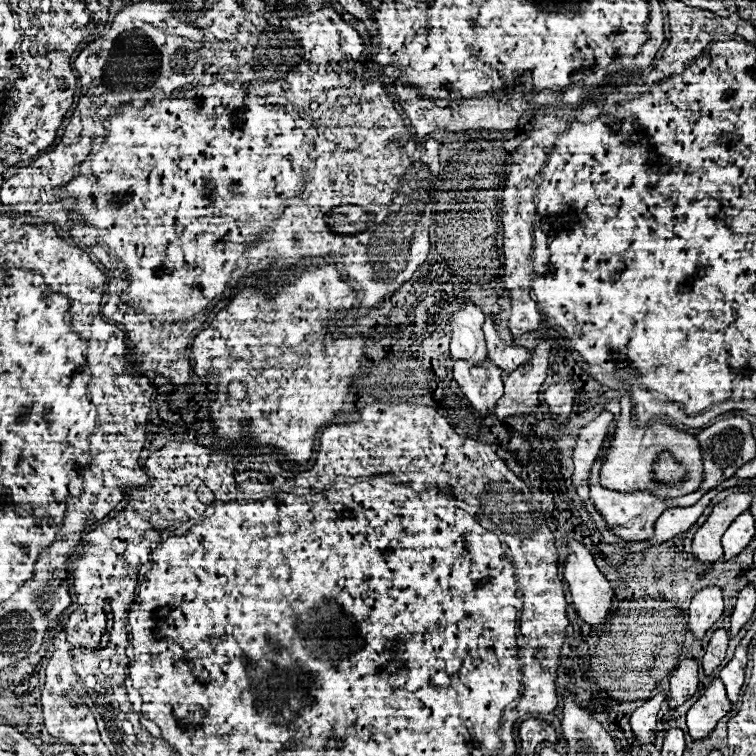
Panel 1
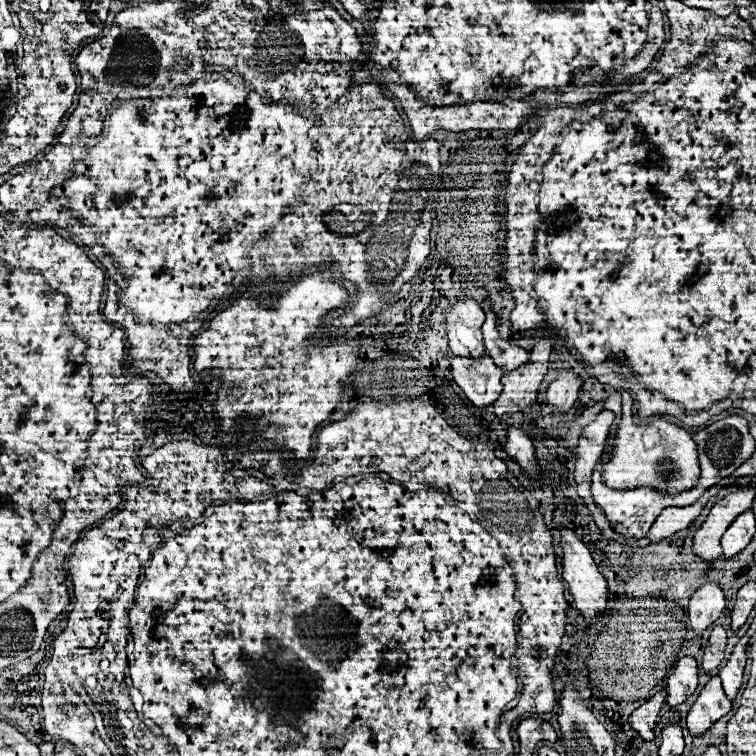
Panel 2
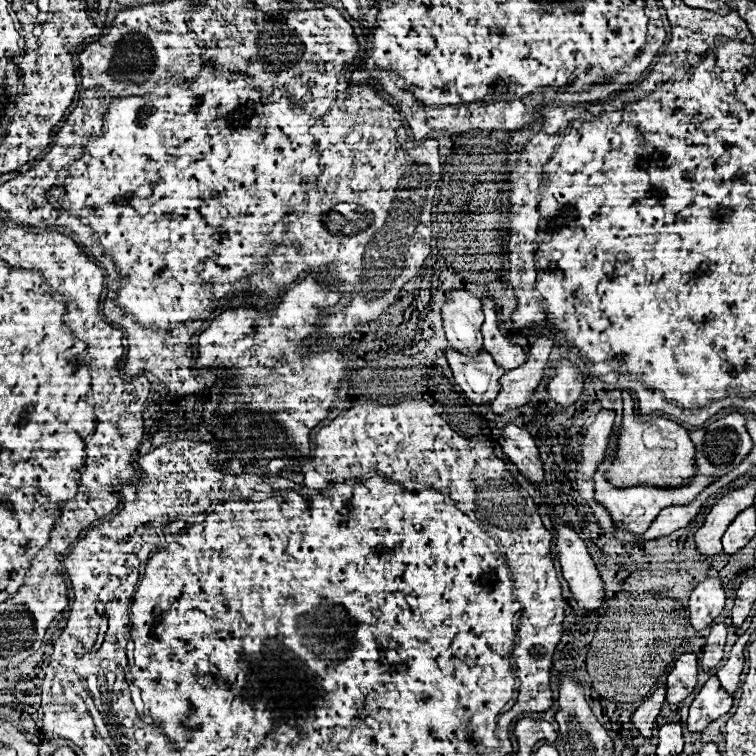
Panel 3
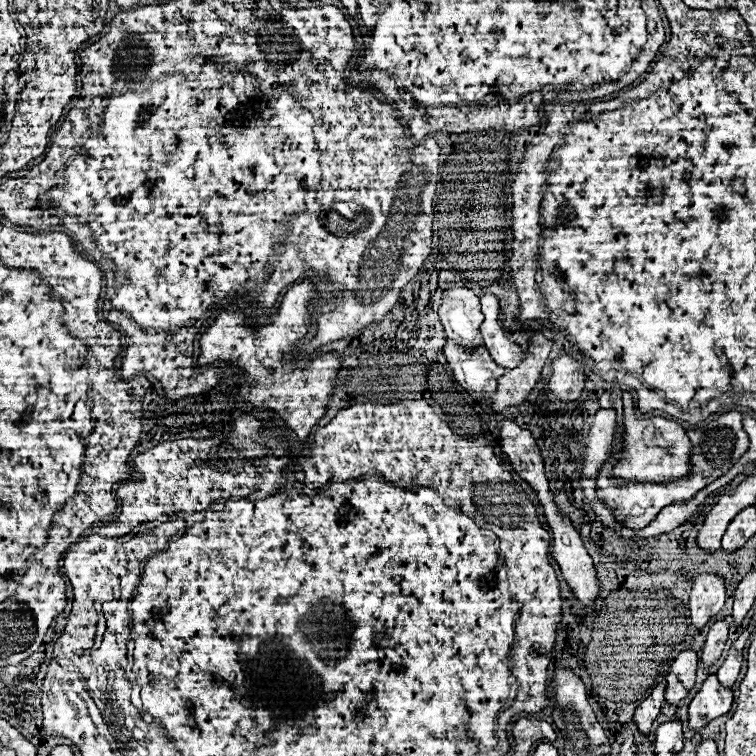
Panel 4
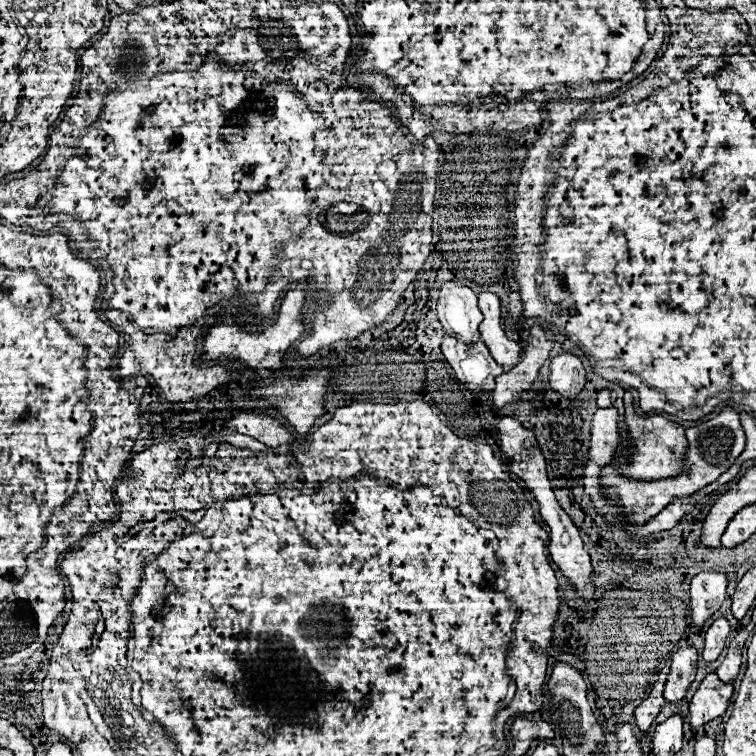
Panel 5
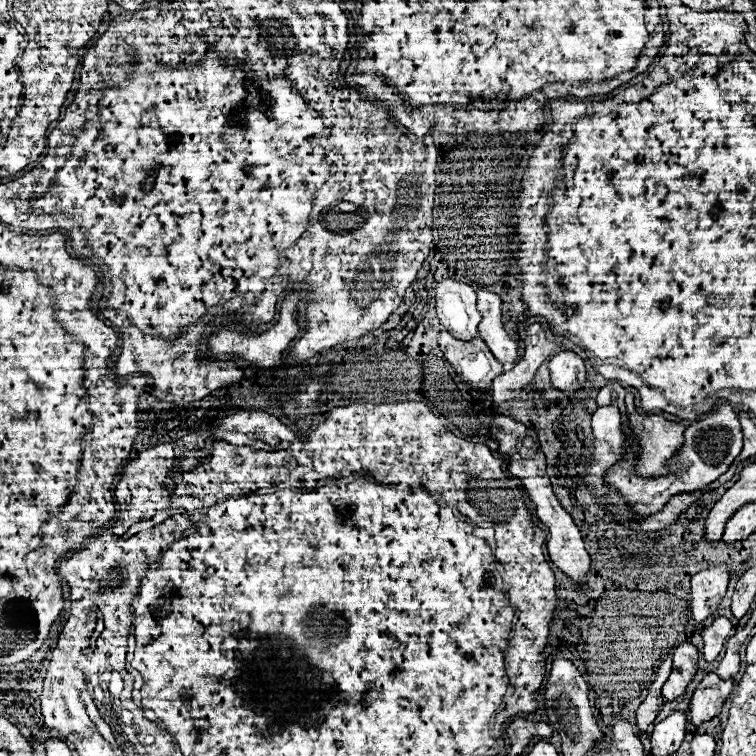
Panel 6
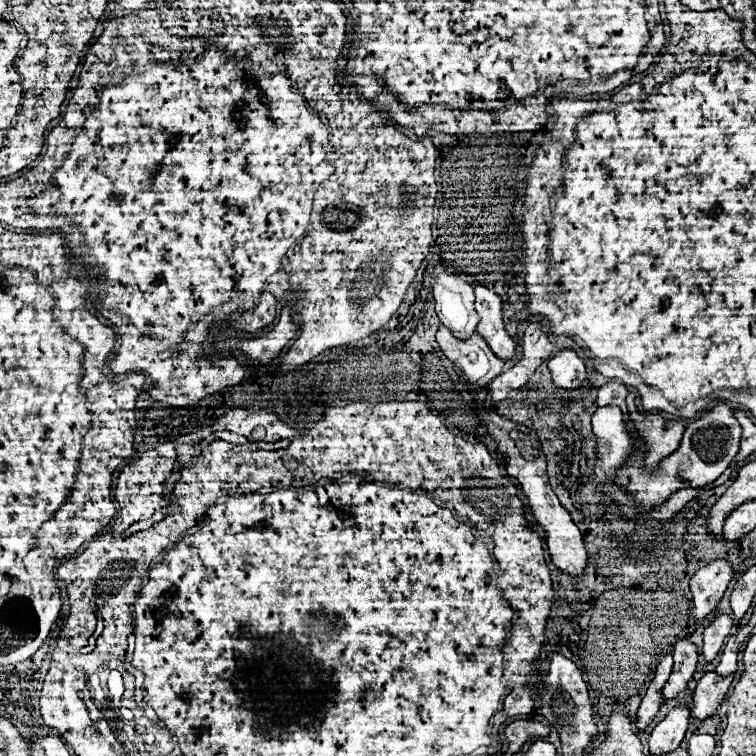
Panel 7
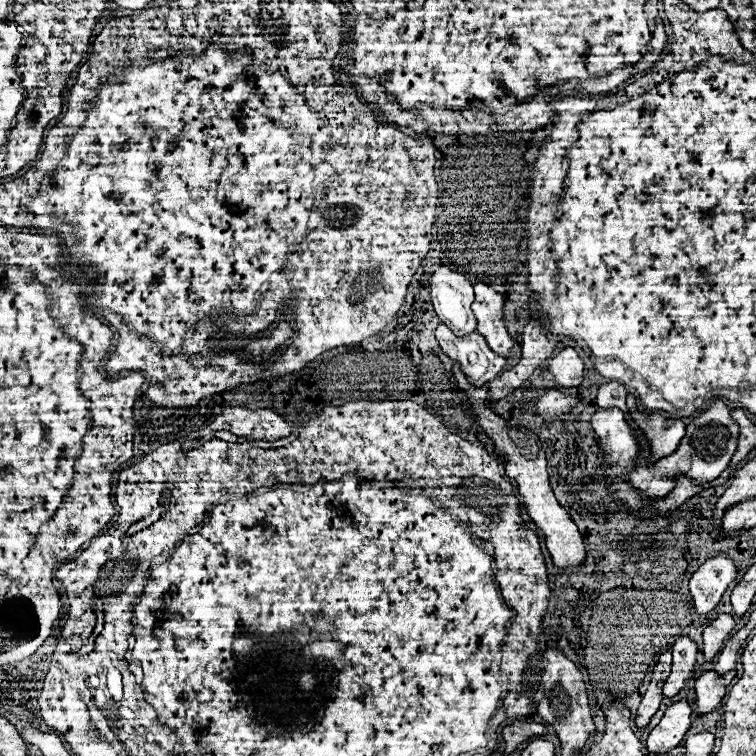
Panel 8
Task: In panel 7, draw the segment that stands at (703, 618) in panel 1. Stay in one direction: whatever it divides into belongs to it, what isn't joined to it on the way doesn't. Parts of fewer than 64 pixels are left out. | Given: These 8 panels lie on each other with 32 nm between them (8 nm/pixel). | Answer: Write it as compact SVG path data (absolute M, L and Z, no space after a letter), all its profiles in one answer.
M710 560L690 580L696 618L706 618L722 600L734 570L728 560Z

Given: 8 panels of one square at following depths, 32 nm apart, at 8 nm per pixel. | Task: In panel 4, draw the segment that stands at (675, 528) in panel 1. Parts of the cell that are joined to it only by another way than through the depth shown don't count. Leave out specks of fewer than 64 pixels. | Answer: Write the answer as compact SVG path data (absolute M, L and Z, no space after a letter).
M698 492L692 500L686 500L686 502L676 502L676 504L670 504L666 508L662 508L662 512L642 530L638 532L632 532L634 536L638 538L648 538L648 536L658 536L658 534L664 534L664 532L672 532L676 526L684 524L688 516L692 516L692 512L704 502L704 498L708 496L708 492Z

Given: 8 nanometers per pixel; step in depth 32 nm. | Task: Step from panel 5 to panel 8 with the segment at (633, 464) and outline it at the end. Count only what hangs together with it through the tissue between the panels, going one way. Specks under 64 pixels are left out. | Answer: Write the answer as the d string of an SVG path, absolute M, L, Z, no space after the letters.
M632 394L628 396L628 410L650 442L650 450L652 450L650 462L662 456L668 456L670 452L674 452L674 448L678 448L680 440L684 438L684 430L686 430L686 424L682 420L662 418L660 414L638 412L636 400Z

